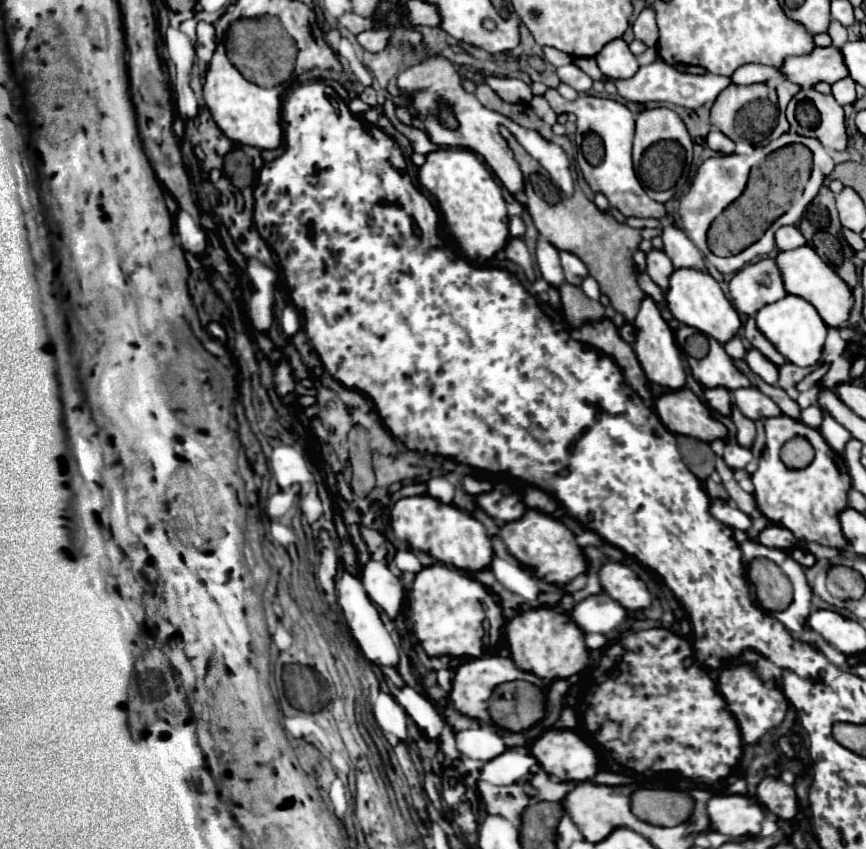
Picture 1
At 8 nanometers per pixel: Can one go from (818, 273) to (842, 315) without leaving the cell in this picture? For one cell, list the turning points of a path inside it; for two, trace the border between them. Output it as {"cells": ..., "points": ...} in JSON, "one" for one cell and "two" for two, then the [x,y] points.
{"cells":"one","points":[[823,295]]}

